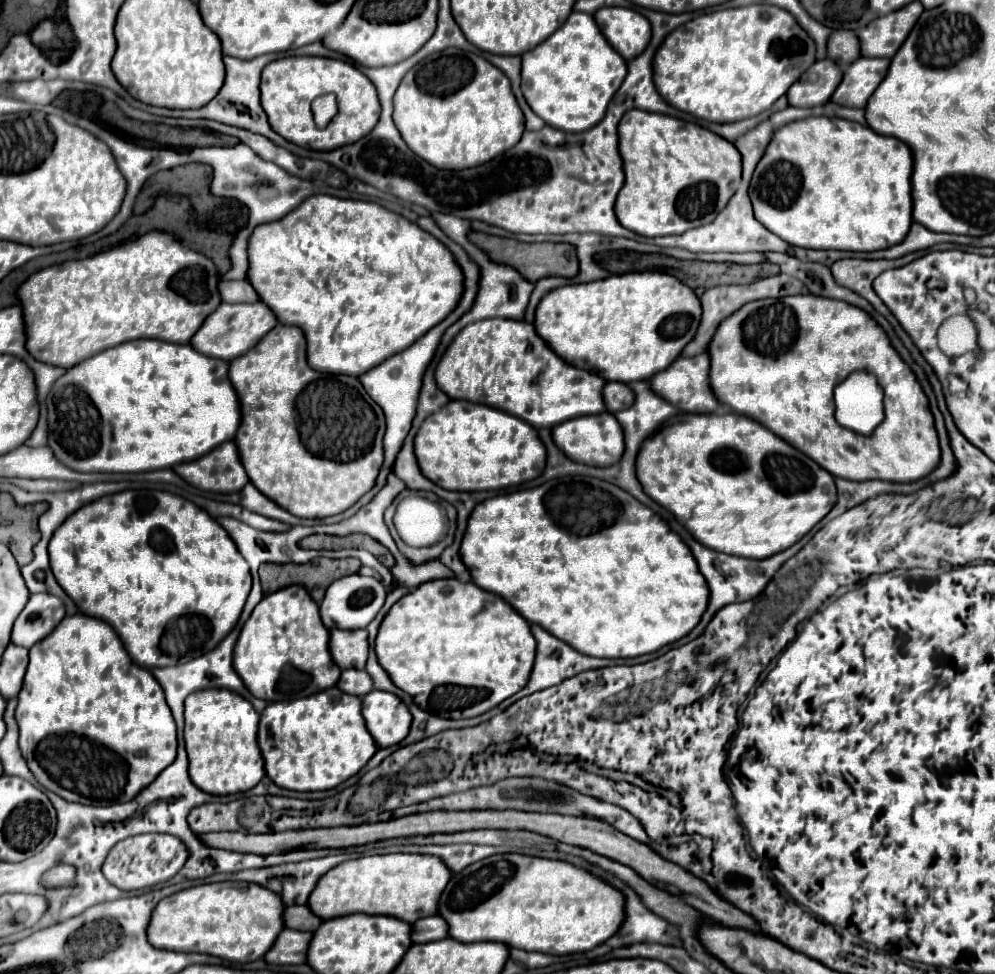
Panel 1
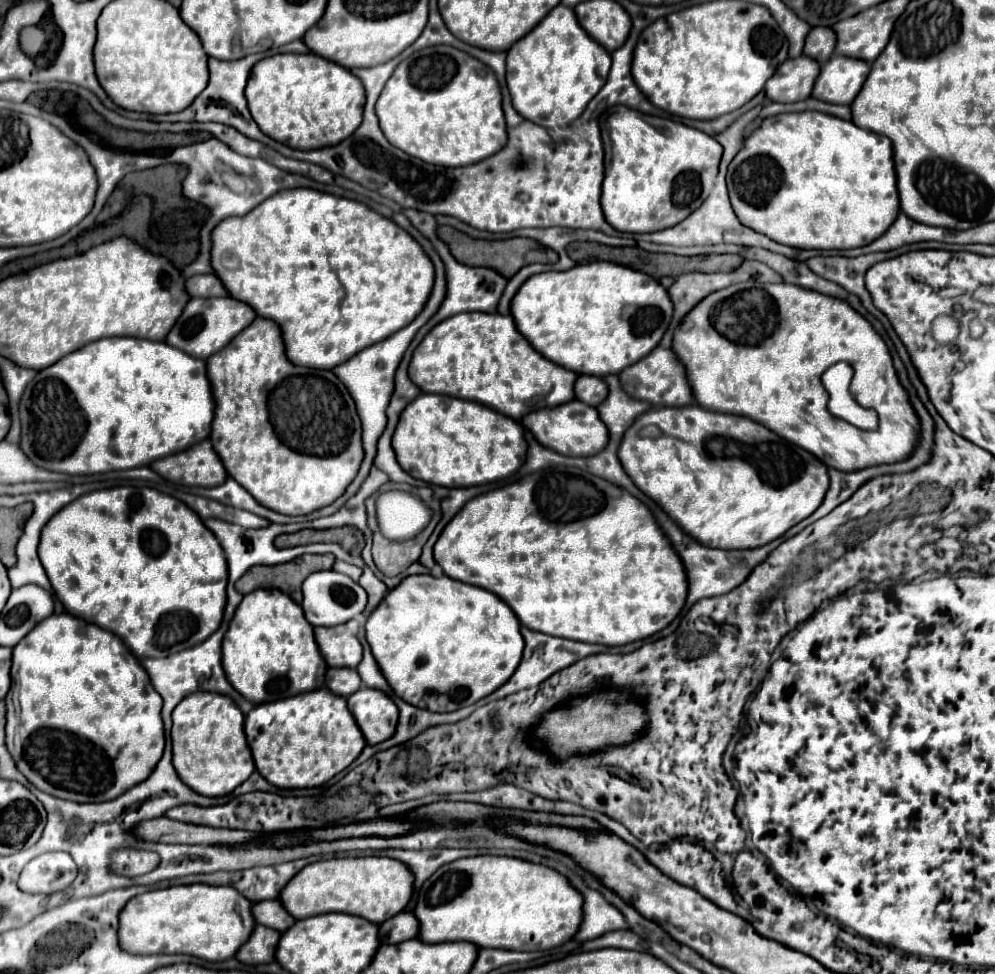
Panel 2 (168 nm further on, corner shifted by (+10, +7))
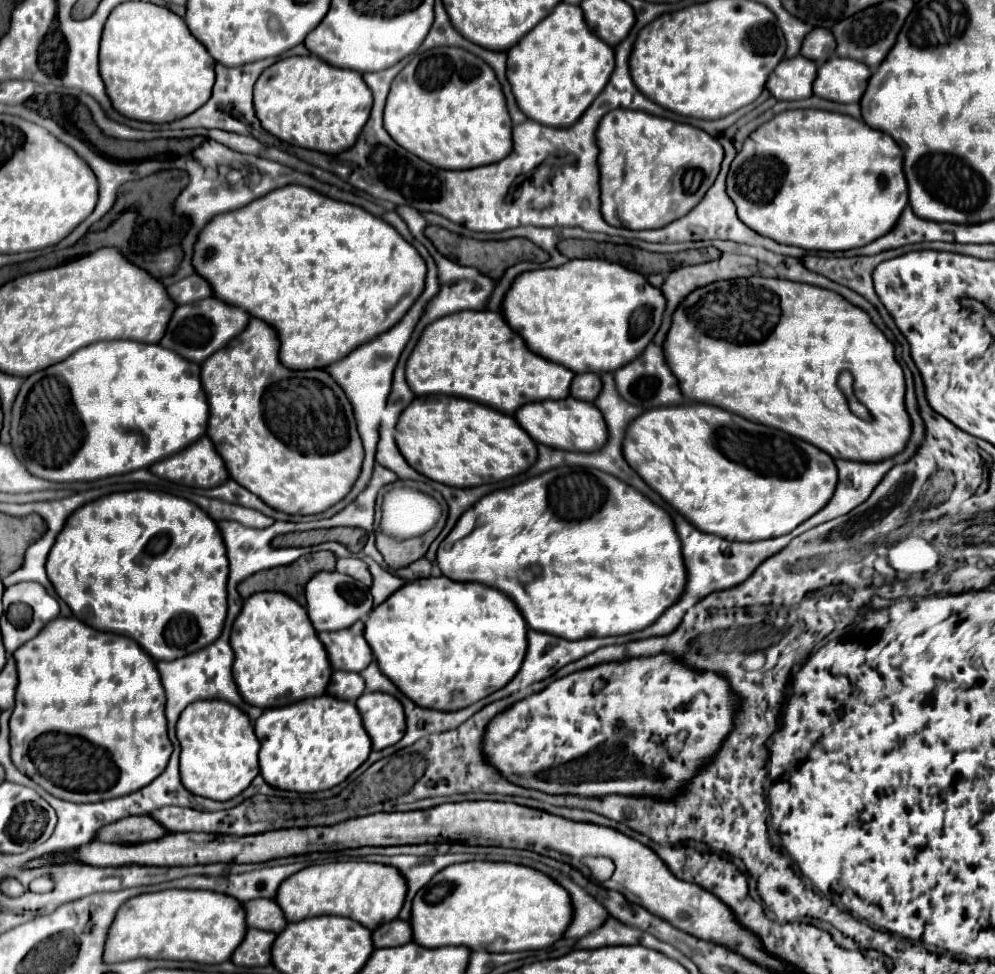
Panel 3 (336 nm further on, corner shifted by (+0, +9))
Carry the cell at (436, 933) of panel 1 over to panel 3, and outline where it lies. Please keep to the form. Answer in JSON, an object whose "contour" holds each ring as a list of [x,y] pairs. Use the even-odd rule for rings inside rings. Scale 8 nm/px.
{"contour":[[[394,919],[388,925],[380,925],[380,929],[372,931],[374,947],[398,947],[412,941],[410,925],[406,921]]]}

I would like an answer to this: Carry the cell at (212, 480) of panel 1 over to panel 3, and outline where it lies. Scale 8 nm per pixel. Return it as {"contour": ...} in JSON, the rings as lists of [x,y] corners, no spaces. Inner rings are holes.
{"contour":[[[200,437],[188,449],[150,467],[150,473],[186,487],[210,489],[228,479],[224,461],[208,437]]]}

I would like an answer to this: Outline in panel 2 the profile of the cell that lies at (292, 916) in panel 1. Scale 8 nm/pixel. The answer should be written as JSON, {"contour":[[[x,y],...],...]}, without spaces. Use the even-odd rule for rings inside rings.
{"contour":[[[278,899],[254,903],[252,913],[254,913],[256,923],[266,925],[266,927],[272,927],[272,929],[276,929],[280,933],[288,931],[296,923],[296,919],[292,915],[288,915],[288,911],[284,909],[284,905]]]}

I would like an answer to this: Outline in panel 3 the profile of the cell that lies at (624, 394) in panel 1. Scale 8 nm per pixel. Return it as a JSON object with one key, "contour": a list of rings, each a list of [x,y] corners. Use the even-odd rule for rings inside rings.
{"contour":[[[582,373],[572,379],[572,397],[578,397],[580,401],[594,401],[602,391],[602,381],[594,373]]]}

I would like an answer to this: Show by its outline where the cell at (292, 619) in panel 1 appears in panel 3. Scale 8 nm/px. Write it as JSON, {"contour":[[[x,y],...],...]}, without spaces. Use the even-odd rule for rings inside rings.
{"contour":[[[264,591],[254,593],[242,607],[240,615],[236,617],[230,633],[230,647],[234,651],[234,683],[238,687],[238,693],[248,705],[260,707],[260,709],[272,709],[272,707],[284,707],[290,703],[296,703],[300,699],[318,697],[326,693],[326,687],[330,683],[330,661],[326,655],[324,645],[320,643],[312,623],[308,621],[306,609],[300,607],[292,597],[278,591]]]}

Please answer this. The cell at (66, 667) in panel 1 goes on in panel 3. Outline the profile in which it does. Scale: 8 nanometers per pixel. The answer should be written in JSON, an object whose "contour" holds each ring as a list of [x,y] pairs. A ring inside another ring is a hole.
{"contour":[[[56,617],[32,637],[32,641],[26,641],[16,649],[12,657],[18,669],[16,707],[10,717],[14,765],[20,765],[20,757],[30,753],[32,743],[40,735],[54,733],[60,737],[60,771],[54,773],[54,783],[70,791],[106,791],[114,787],[114,797],[120,797],[146,787],[166,769],[172,743],[166,731],[164,687],[154,659],[148,657],[136,641],[116,633],[102,633],[76,619]],[[84,743],[90,745],[90,763],[104,763],[104,789],[92,789],[92,785],[88,785],[88,773],[80,773],[80,753],[84,753]]]}

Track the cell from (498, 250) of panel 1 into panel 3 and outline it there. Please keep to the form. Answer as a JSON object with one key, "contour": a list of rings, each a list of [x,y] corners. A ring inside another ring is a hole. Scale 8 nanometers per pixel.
{"contour":[[[426,227],[426,237],[436,245],[440,253],[444,253],[448,259],[454,259],[458,265],[468,265],[476,267],[480,273],[486,273],[486,277],[502,277],[506,267],[512,267],[520,261],[532,261],[532,263],[544,263],[548,261],[548,255],[530,243],[528,239],[508,239],[508,241],[478,241],[478,239],[468,239],[460,235],[452,235],[444,231],[442,227]]]}

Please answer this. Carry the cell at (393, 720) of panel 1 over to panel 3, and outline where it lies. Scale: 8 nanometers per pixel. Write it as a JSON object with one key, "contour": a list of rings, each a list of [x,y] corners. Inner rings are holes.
{"contour":[[[364,693],[356,707],[362,715],[366,733],[372,739],[372,749],[382,751],[396,745],[404,737],[404,709],[396,697],[388,693]]]}

